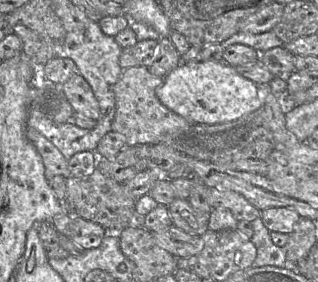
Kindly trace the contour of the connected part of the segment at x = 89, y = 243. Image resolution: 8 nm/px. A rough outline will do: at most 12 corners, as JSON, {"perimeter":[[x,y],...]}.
{"perimeter":[[73,212],[54,217],[58,233],[84,250],[98,247],[107,232]]}

